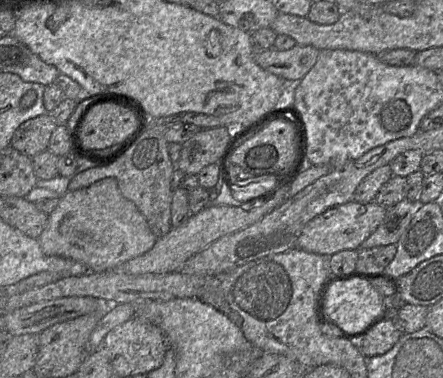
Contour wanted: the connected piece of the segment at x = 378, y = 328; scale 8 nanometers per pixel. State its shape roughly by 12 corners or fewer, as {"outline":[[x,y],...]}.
{"outline":[[377,320],[359,340],[366,358],[383,355],[402,333]]}

